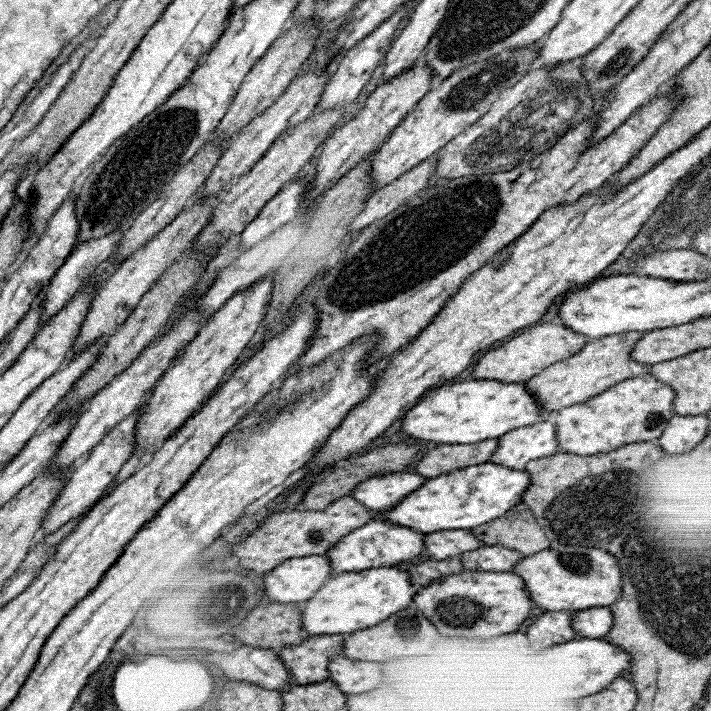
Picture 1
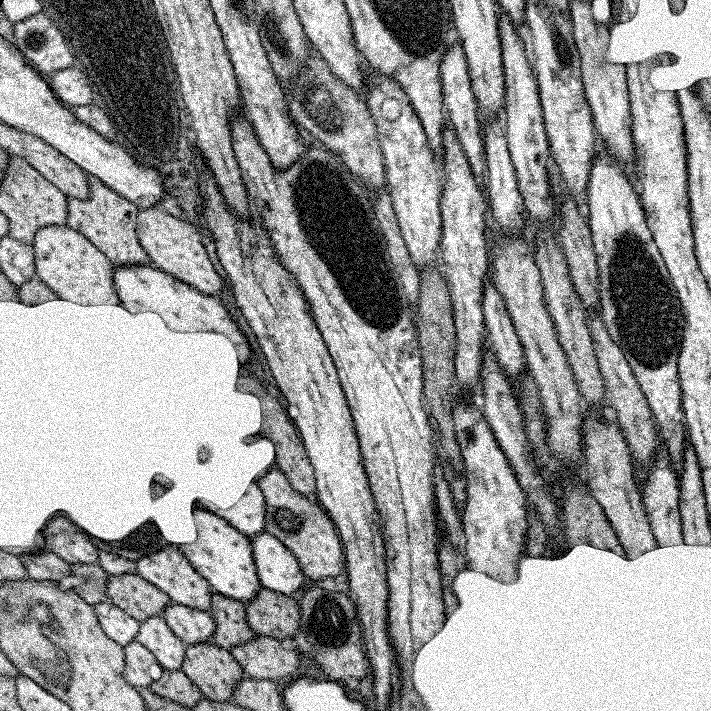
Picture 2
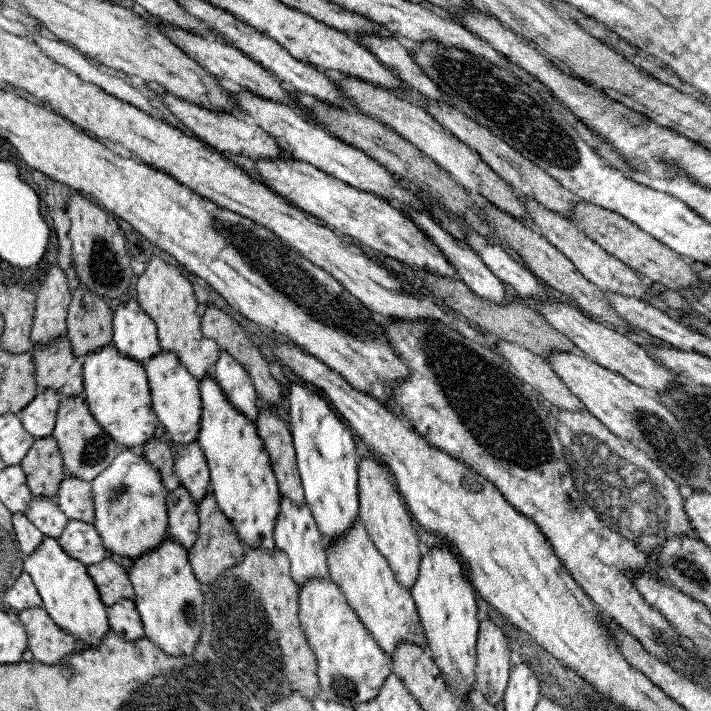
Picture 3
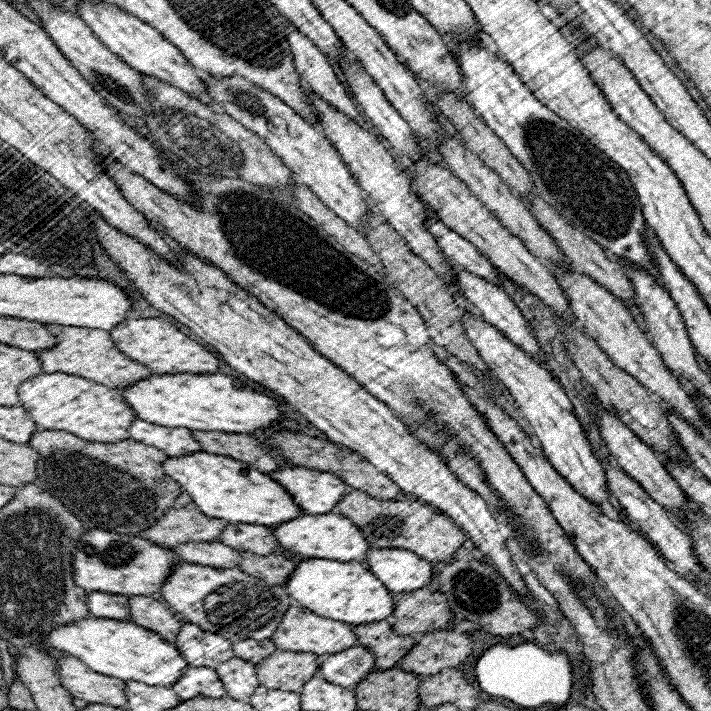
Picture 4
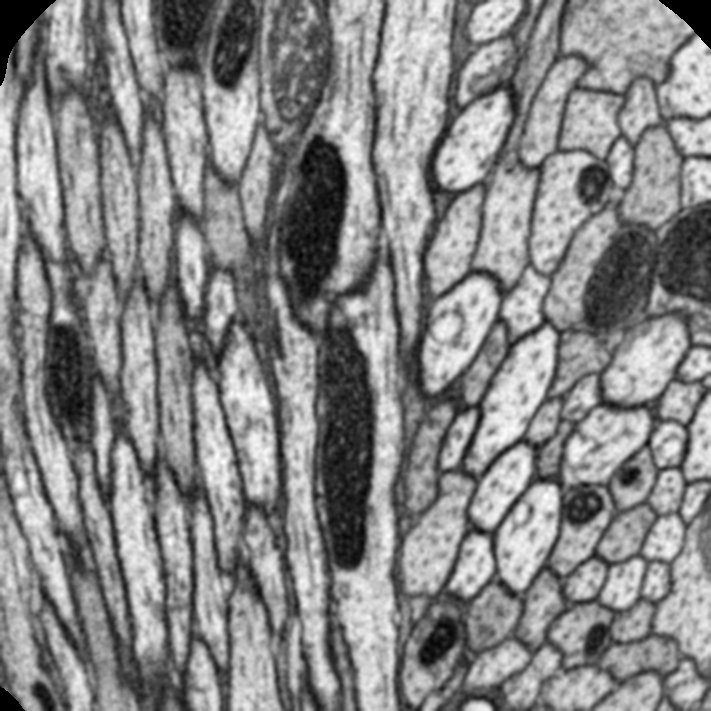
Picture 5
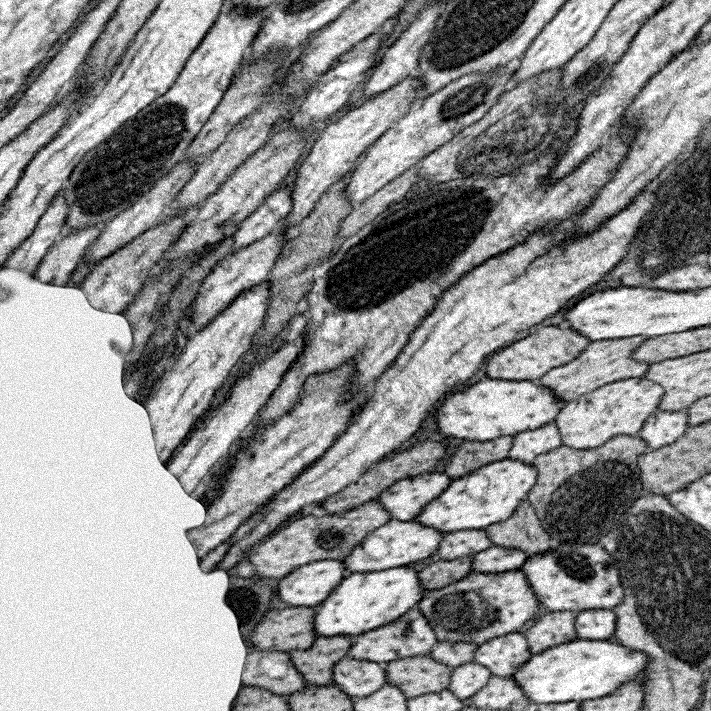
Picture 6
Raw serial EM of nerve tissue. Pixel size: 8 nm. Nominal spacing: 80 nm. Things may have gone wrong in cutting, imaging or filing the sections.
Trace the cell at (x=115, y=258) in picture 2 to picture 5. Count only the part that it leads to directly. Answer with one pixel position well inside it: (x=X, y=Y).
(x=506, y=223)

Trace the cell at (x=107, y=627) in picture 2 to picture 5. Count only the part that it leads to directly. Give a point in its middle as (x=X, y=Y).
(x=664, y=542)

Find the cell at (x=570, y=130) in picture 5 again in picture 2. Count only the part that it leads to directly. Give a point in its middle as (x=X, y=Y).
(x=26, y=197)

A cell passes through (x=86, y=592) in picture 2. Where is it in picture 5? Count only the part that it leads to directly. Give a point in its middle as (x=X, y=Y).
(x=667, y=496)

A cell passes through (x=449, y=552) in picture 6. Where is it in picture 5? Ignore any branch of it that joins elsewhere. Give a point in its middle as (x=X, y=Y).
(x=546, y=423)

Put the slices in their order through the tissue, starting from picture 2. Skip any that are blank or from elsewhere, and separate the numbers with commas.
2, 4, 6, 1, 3, 5

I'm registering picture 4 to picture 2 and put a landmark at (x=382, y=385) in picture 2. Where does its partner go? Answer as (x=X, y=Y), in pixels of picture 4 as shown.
(x=406, y=365)

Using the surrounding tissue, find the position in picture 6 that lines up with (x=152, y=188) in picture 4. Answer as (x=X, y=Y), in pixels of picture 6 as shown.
(x=549, y=196)

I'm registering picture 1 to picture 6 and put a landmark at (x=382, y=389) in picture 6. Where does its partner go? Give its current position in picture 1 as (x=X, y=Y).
(x=368, y=388)

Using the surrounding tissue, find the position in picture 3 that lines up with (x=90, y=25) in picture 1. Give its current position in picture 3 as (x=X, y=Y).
(x=670, y=68)

